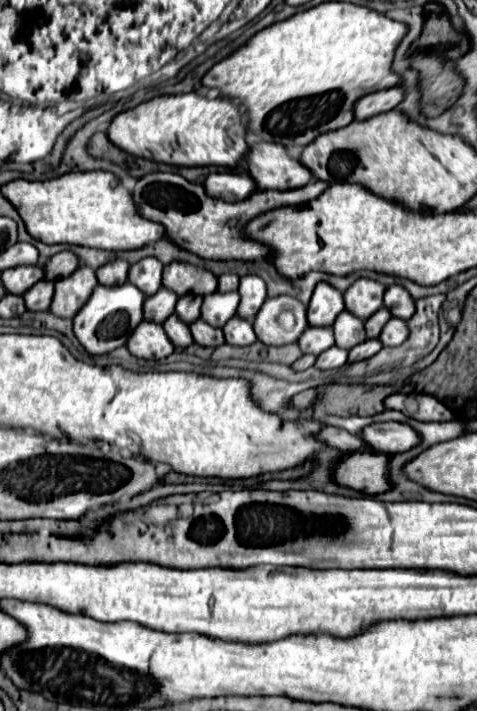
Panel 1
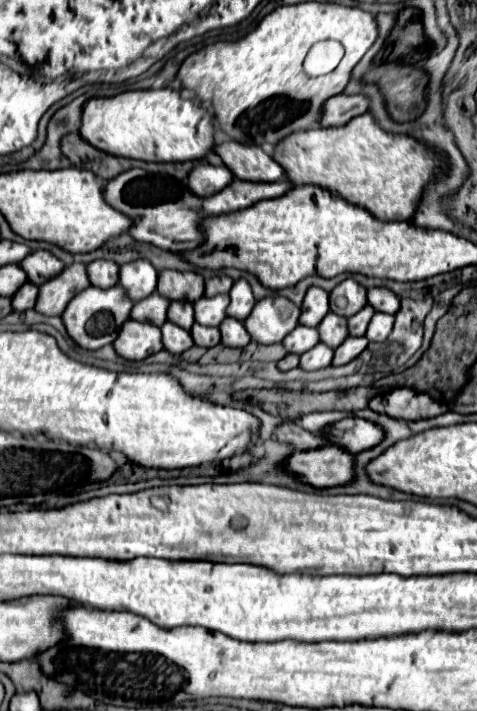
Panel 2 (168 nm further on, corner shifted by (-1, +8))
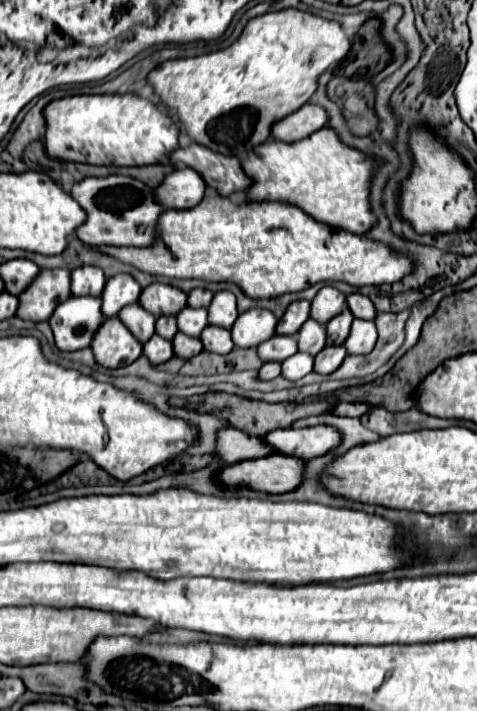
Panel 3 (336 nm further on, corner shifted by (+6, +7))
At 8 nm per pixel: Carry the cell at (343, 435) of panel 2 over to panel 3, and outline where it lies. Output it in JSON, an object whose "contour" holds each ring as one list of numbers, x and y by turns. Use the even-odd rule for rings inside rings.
{"contour":[[317,425,307,429,277,429,267,433,265,441,273,445,273,453,285,453,289,457,301,457,307,461,337,447,341,435,333,427]]}

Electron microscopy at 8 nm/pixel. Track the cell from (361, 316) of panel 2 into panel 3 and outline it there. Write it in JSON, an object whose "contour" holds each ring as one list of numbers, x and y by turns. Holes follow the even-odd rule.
{"contour":[[347,307,337,317,333,317,333,321,327,323,327,337,329,337,327,345,343,345,349,335,351,321,353,321,353,315,349,313]]}

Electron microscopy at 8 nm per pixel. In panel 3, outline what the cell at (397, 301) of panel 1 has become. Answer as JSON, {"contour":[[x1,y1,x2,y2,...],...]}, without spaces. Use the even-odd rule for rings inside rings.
{"contour":[[361,293,347,295,347,307,351,309,353,317,357,317,357,319,373,319,377,315,373,303,369,301,369,297,365,297]]}

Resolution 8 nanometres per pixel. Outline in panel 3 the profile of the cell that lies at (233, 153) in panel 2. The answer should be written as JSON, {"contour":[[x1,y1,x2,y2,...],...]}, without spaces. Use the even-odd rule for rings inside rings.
{"contour":[[191,143,185,149,175,149,169,155,169,163,175,167,191,167,203,175,207,187,213,187,217,195,229,197,249,189,251,179,243,173,237,157,227,157,205,149,203,145]]}

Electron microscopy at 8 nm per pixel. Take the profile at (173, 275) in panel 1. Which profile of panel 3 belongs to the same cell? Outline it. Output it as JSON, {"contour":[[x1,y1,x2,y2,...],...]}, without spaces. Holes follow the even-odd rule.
{"contour":[[153,283,141,291,141,297,137,301,143,309,149,309,155,317,161,315,177,315,185,305,187,305,187,295,171,285,163,283]]}

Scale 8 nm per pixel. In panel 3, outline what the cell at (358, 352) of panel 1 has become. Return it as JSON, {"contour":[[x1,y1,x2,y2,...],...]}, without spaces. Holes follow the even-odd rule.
{"contour":[[337,345,337,347,325,347,321,353,315,355,315,373,321,373,321,375,329,375,333,373,345,359,345,347,343,345]]}

